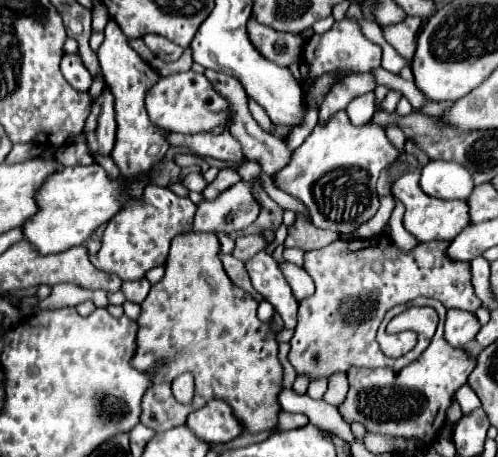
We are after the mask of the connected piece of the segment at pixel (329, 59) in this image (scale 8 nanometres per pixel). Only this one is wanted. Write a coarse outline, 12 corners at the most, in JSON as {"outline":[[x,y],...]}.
{"outline":[[344,19],[304,45],[308,85],[380,65],[382,47],[356,19]]}

